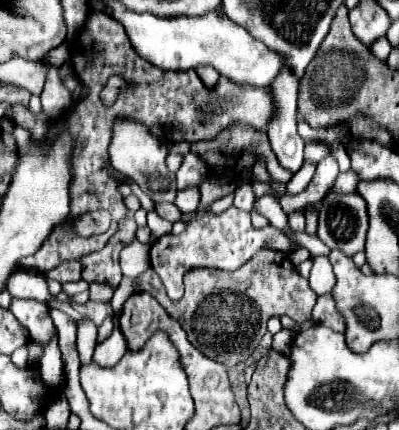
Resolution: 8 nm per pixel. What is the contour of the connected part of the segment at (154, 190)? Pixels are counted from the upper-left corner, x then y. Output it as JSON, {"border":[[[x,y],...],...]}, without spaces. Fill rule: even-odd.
{"border":[[[117,118],[117,122],[113,124],[113,138],[109,144],[109,160],[113,168],[123,172],[125,176],[131,176],[141,186],[141,190],[151,196],[151,200],[173,202],[177,194],[175,174],[167,170],[165,158],[167,158],[167,146],[161,140],[153,138],[149,130],[145,130],[139,122]]]}

